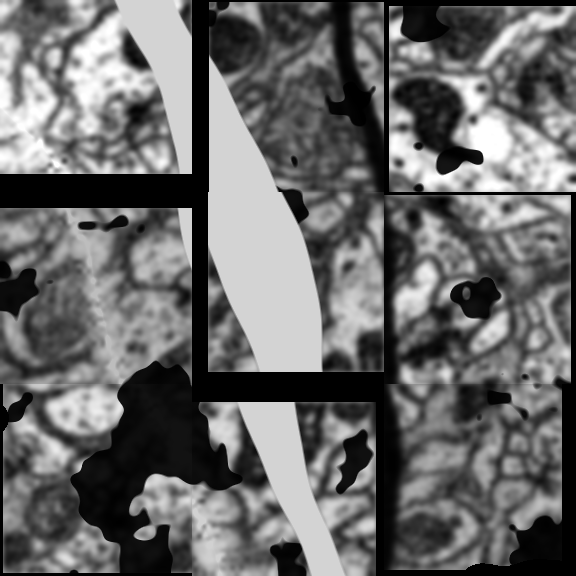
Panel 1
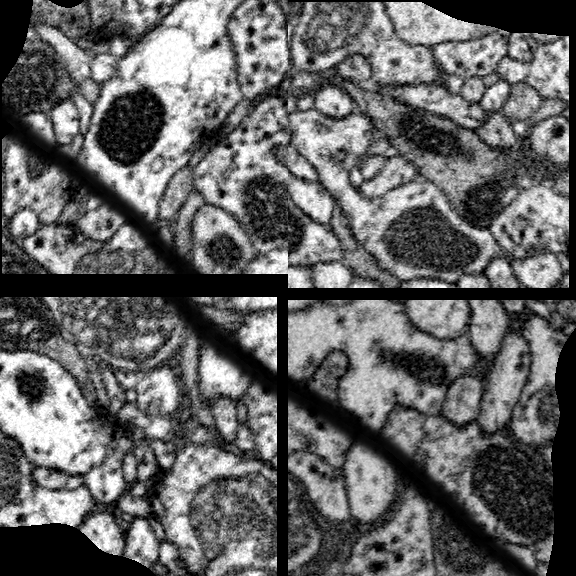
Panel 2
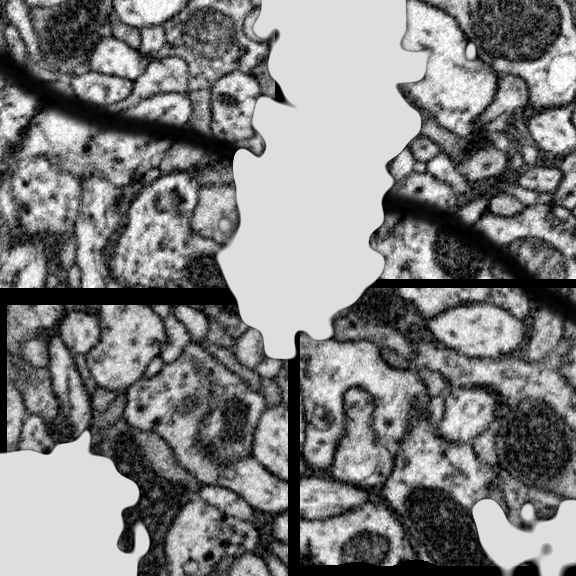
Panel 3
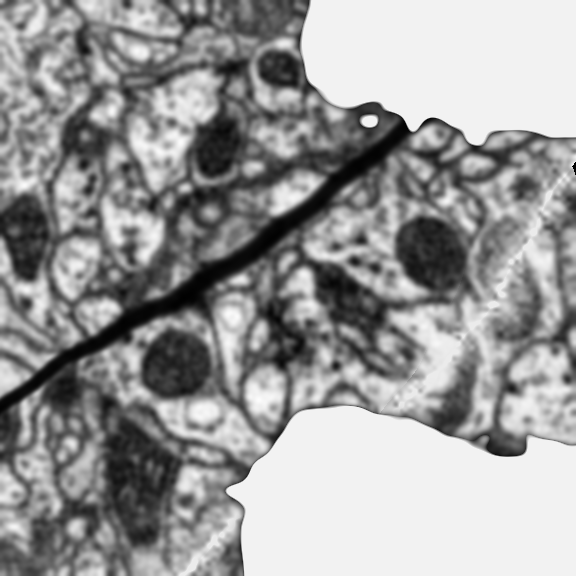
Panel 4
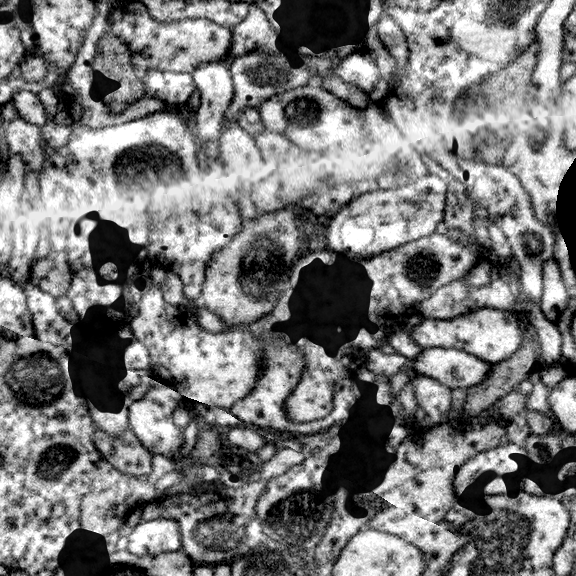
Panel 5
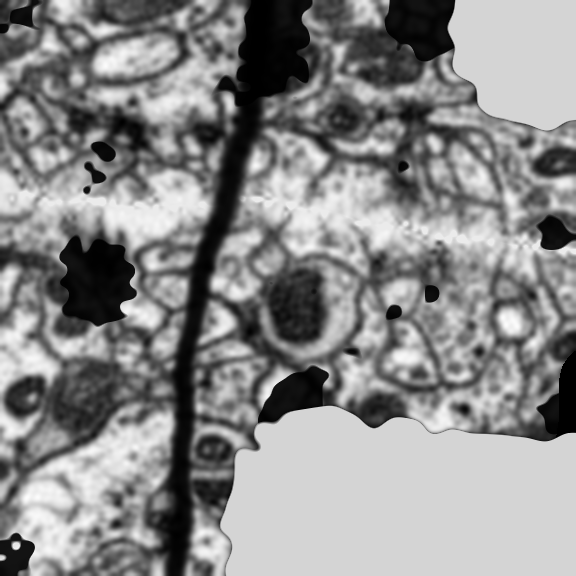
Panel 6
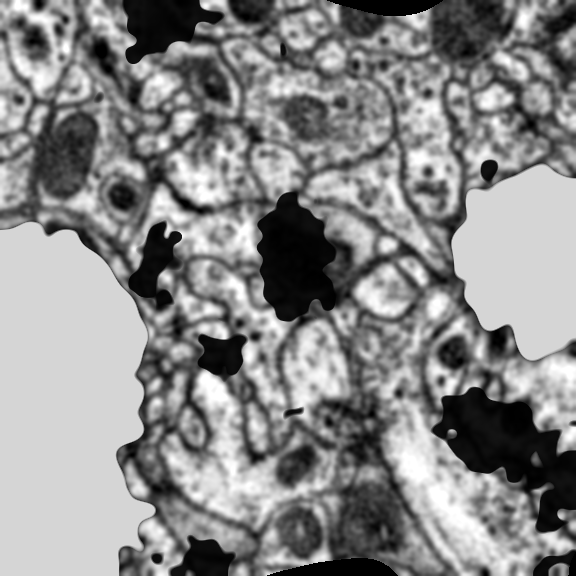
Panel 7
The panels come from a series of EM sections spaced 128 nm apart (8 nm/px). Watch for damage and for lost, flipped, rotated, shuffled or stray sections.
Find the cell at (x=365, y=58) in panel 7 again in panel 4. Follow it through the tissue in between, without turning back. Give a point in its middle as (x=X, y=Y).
(x=170, y=365)

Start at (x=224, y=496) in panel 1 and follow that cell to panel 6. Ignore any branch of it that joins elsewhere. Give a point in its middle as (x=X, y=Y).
(x=202, y=443)

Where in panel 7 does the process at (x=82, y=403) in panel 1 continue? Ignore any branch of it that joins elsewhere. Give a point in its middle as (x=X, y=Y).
(x=318, y=377)

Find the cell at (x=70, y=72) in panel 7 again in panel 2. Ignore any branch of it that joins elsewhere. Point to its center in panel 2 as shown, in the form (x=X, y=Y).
(x=66, y=117)

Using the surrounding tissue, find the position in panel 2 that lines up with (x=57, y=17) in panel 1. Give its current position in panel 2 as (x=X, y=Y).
(x=0, y=474)

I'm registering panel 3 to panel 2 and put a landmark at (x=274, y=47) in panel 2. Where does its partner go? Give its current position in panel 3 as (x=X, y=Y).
(x=44, y=234)

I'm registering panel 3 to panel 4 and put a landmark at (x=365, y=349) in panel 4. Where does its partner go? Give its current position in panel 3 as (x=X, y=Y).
(x=382, y=353)

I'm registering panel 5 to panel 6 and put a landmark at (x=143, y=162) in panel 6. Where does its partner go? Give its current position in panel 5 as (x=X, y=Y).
(x=458, y=382)

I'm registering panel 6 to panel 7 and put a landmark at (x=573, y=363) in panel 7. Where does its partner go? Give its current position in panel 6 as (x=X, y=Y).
(x=210, y=574)

